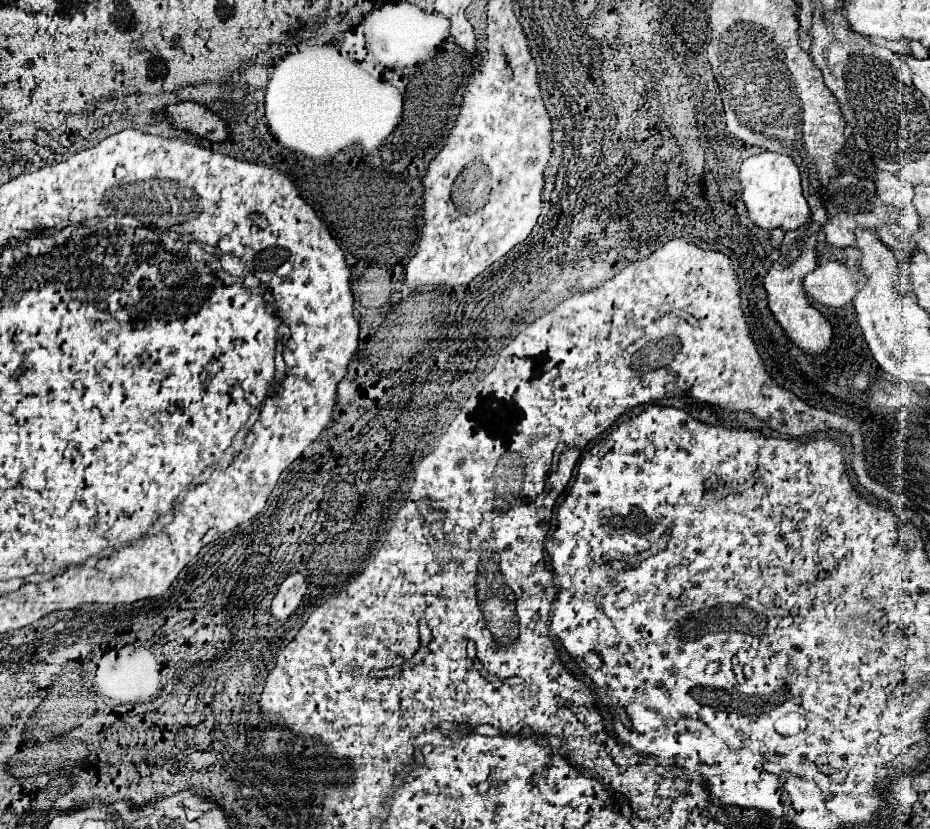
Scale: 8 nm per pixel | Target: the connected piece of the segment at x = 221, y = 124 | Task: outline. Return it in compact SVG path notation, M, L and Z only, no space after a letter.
M188 101L166 107L166 113L172 117L174 125L180 129L188 129L200 137L206 137L210 141L224 143L230 137L230 125L208 107Z

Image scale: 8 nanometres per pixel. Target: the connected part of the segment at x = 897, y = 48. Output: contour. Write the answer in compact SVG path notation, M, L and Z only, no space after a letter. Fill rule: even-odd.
M879 37L872 39L872 41L880 46L892 49L892 51L894 51L896 55L900 55L900 57L906 57L906 55L910 57L910 55L912 55L908 43L904 43L904 41L888 41Z

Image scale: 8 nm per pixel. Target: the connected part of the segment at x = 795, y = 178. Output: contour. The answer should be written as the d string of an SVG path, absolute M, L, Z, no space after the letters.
M762 151L748 157L740 167L740 183L746 209L752 215L752 221L762 229L772 231L776 227L782 227L784 231L792 231L808 221L810 209L802 195L800 169L790 155Z

